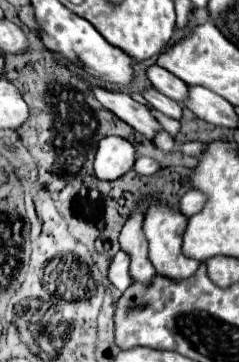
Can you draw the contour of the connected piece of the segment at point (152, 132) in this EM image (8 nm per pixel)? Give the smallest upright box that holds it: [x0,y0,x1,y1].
[92,86,162,142]

